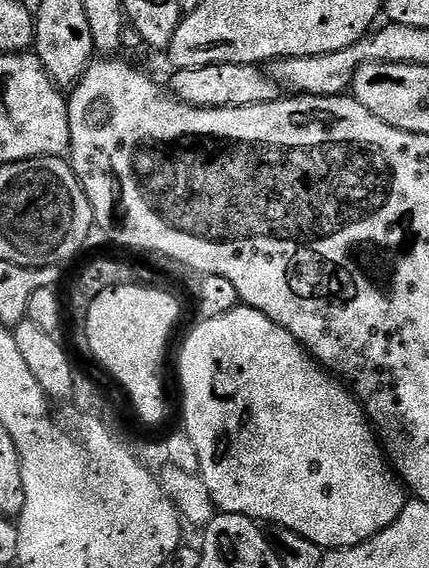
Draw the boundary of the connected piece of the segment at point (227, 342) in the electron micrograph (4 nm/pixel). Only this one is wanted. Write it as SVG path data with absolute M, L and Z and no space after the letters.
M240 306L229 314L221 314L221 318L204 320L196 325L179 352L179 384L183 387L182 427L187 436L193 438L199 463L198 474L203 477L216 509L220 513L232 512L238 516L247 516L256 522L267 520L268 525L280 524L301 534L301 538L309 538L309 542L324 550L342 550L364 544L389 527L409 502L409 496L403 481L393 471L367 413L363 411L363 405L354 395L332 373L320 367L315 357L297 342L297 338L293 338L293 334L289 334L289 330L277 326L277 322L265 318L265 314L257 310Z

